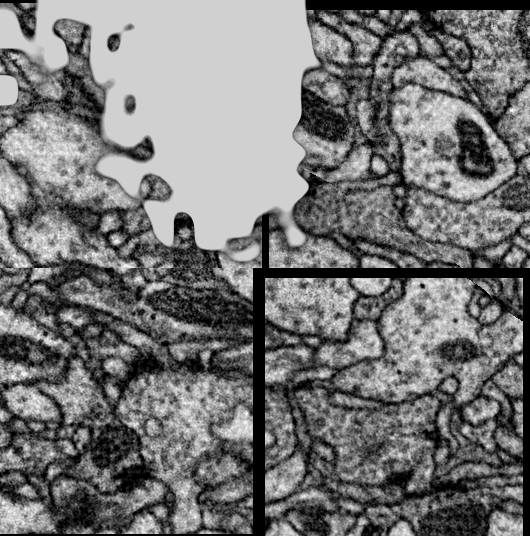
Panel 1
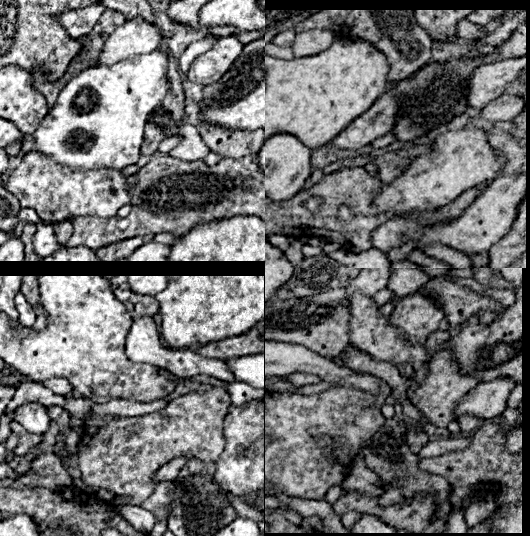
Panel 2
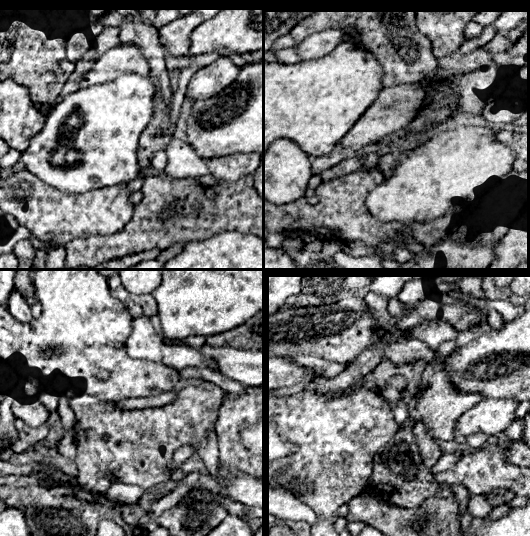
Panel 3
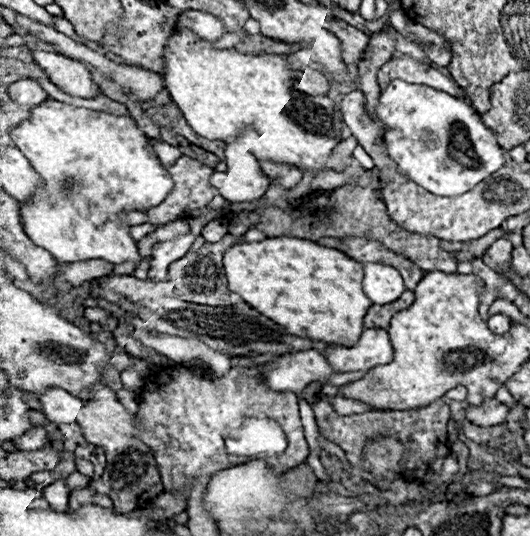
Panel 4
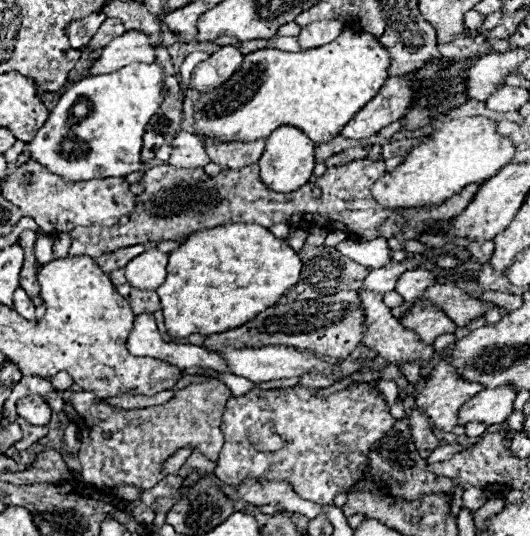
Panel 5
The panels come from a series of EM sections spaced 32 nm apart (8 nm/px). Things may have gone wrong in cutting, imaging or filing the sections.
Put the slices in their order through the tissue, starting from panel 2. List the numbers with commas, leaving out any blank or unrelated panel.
2, 5, 3, 1, 4

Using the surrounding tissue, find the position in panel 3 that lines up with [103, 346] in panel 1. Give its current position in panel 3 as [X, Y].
[409, 362]

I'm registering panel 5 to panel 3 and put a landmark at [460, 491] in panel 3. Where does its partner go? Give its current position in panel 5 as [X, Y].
[456, 483]

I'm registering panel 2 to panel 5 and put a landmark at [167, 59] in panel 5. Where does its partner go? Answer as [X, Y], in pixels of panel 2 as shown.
[167, 51]

